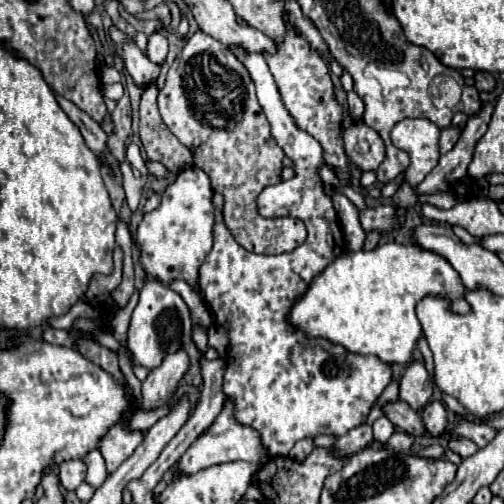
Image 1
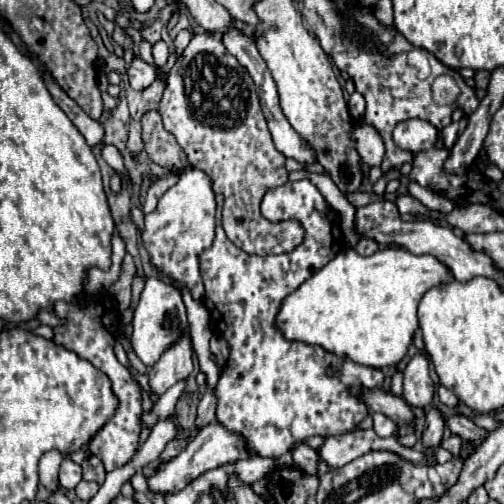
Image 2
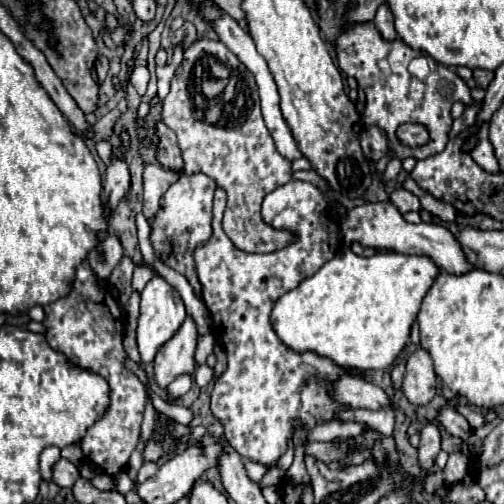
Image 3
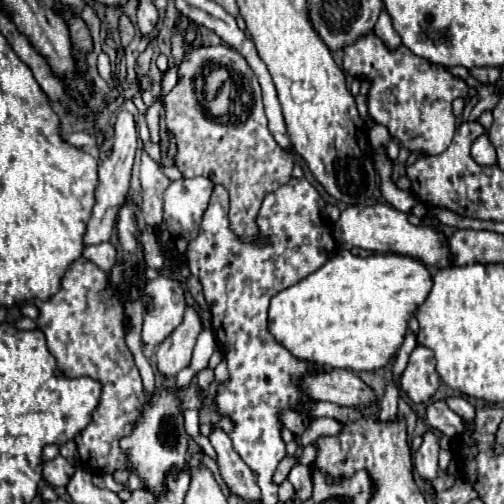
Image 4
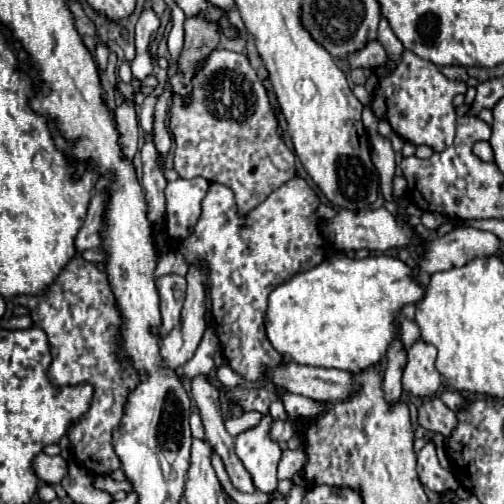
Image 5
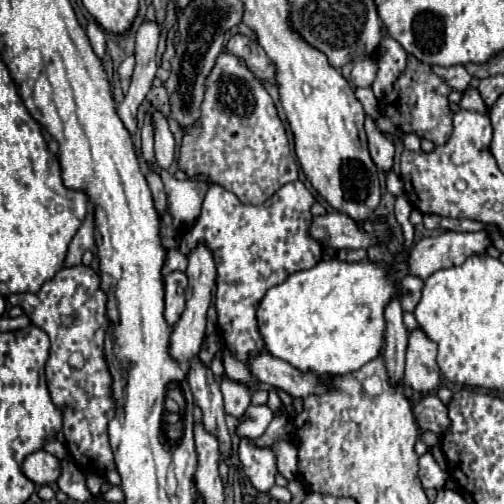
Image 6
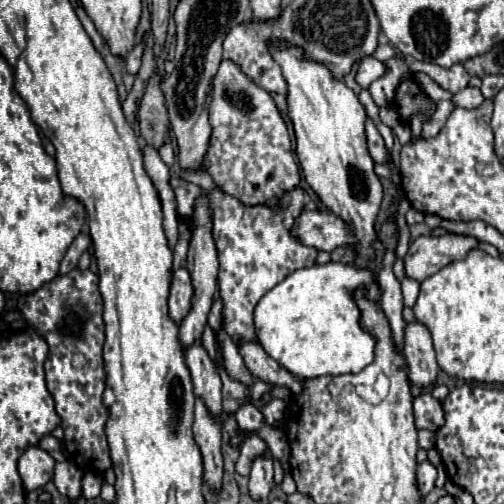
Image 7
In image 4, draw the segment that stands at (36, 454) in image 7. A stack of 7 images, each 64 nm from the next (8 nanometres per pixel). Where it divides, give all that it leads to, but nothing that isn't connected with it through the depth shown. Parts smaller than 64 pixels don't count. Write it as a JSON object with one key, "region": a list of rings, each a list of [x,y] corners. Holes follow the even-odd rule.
{"region":[[[56,456],[54,460],[42,464],[42,472],[44,472],[46,482],[56,488],[56,486],[66,486],[68,484],[68,480],[72,478],[74,466],[66,458]]]}

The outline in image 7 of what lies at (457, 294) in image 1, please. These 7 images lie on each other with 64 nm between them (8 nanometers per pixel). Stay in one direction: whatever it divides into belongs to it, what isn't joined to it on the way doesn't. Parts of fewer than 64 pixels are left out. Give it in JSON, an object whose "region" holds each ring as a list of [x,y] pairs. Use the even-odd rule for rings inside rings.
{"region":[[[314,264],[312,268],[288,274],[256,304],[254,324],[258,342],[276,362],[302,380],[360,372],[372,364],[376,346],[374,336],[360,326],[360,308],[354,300],[360,288],[370,292],[370,300],[374,302],[382,296],[374,272],[352,264]]]}

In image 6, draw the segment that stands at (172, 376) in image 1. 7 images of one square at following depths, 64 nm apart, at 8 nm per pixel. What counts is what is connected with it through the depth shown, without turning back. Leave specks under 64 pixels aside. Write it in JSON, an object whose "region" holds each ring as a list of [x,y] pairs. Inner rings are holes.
{"region":[[[204,242],[198,244],[198,248],[190,254],[190,264],[186,270],[188,276],[188,292],[186,292],[186,308],[178,320],[178,324],[172,328],[170,332],[170,346],[168,346],[168,354],[182,366],[188,368],[188,360],[192,360],[204,340],[204,330],[206,330],[206,310],[210,306],[210,298],[212,298],[212,288],[214,288],[214,280],[216,280],[216,264],[212,260],[210,250],[206,248]]]}

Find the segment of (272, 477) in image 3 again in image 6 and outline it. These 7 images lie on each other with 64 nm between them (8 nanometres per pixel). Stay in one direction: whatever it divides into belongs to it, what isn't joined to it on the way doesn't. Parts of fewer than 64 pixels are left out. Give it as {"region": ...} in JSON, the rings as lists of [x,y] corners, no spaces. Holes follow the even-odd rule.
{"region":[[[278,442],[274,446],[276,458],[278,458],[278,472],[286,478],[292,480],[296,476],[296,464],[298,464],[298,452],[296,446],[290,442]]]}

